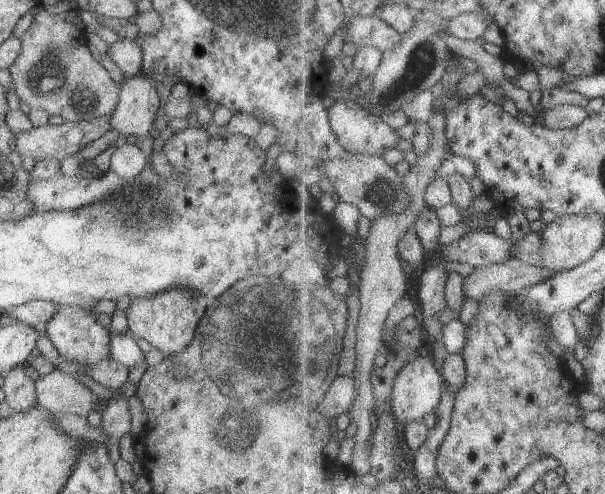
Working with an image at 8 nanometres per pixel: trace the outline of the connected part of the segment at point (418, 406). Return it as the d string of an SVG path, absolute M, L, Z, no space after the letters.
M424 352L415 357L414 360L399 373L393 391L393 409L397 421L407 427L409 423L422 420L428 413L436 412L438 406L443 402L446 390L446 381L443 372L439 370L435 359Z

